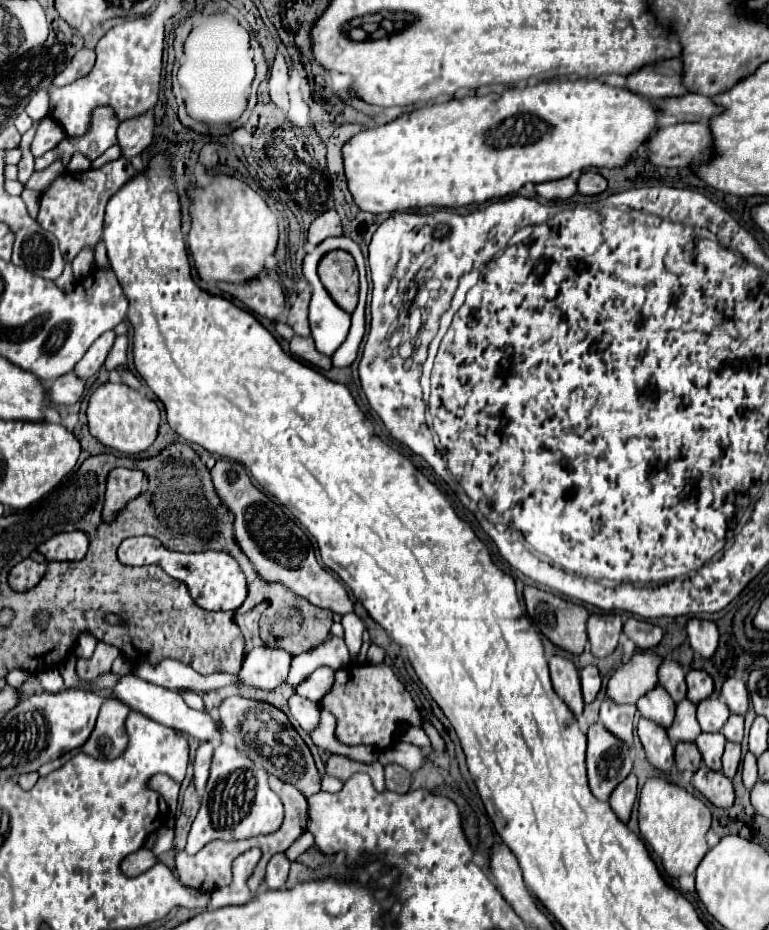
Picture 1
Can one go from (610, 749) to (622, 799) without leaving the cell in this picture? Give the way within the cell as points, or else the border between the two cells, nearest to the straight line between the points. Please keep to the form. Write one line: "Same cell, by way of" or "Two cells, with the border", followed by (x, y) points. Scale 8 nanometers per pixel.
Two cells, with the border (608, 802), (613, 790), (632, 773)

